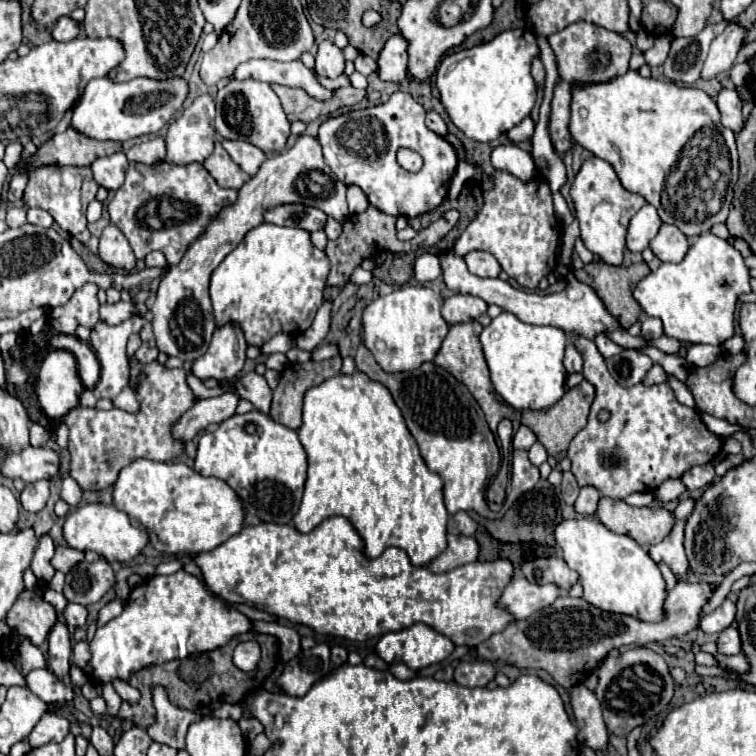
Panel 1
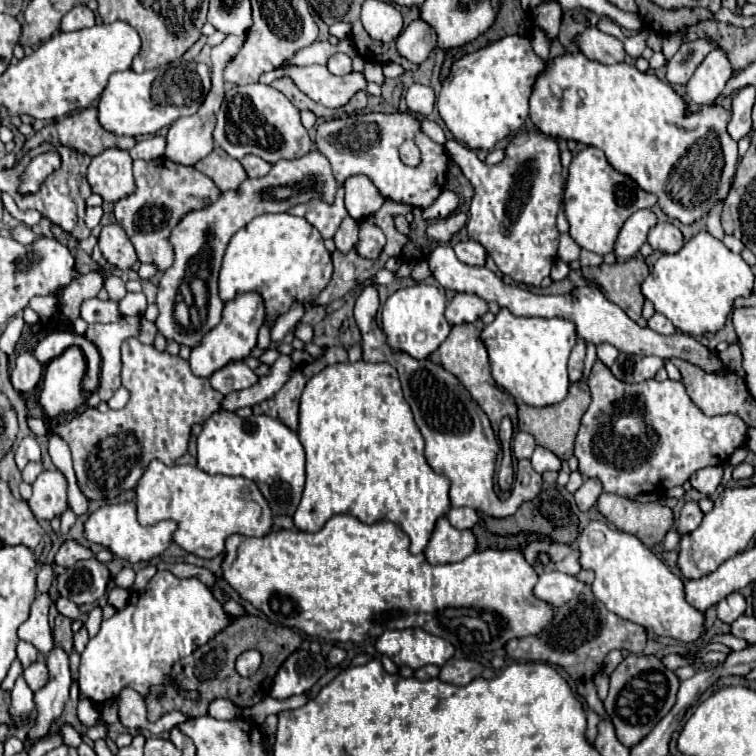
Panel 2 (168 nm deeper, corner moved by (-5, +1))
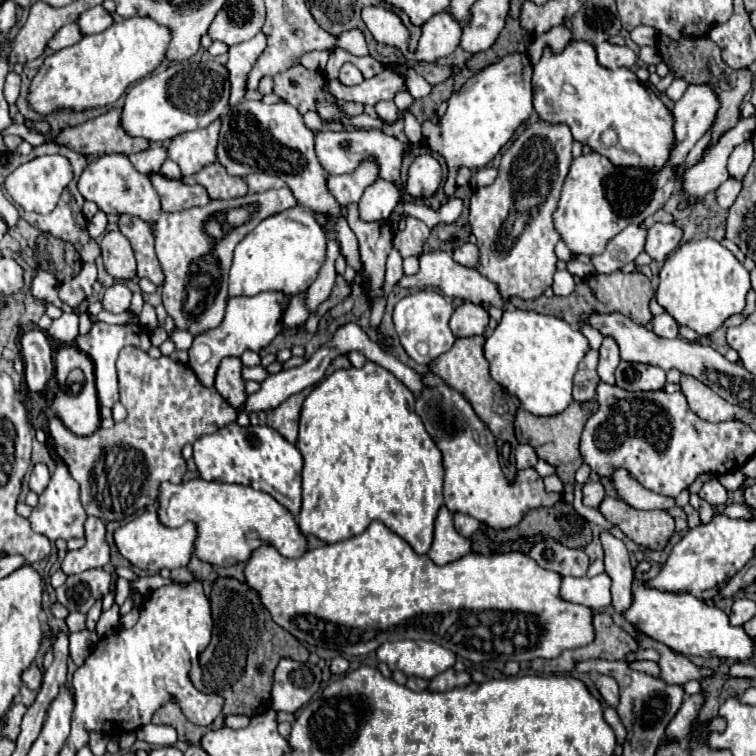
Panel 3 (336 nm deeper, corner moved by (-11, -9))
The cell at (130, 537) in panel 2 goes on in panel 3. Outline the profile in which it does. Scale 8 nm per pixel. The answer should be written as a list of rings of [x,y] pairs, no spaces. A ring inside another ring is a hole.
[[[144,512],[134,520],[126,522],[114,532],[114,544],[118,552],[136,568],[146,572],[160,572],[162,568],[184,568],[192,556],[192,544],[196,538],[196,526],[184,524],[180,528],[164,528],[156,516],[156,512]]]

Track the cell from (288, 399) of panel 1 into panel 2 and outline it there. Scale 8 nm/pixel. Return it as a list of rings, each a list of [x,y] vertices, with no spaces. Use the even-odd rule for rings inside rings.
[[[330,348],[320,360],[316,360],[314,364],[302,364],[296,368],[294,376],[282,386],[282,390],[270,398],[264,400],[260,404],[256,404],[252,410],[254,414],[266,414],[270,418],[280,420],[282,424],[286,424],[290,430],[298,428],[298,402],[300,402],[300,394],[306,386],[306,382],[318,374],[322,368],[334,364],[334,362],[346,362],[348,354],[344,348]]]

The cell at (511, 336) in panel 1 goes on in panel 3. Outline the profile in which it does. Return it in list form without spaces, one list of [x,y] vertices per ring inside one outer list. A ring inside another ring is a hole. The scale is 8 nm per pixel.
[[[518,308],[504,312],[502,320],[498,322],[498,328],[486,338],[486,344],[484,344],[484,356],[490,362],[492,378],[510,394],[514,394],[520,400],[522,408],[534,416],[554,416],[566,410],[566,406],[572,402],[574,372],[578,370],[578,364],[588,350],[590,346],[584,334],[572,328],[570,324],[566,324],[564,320],[536,314],[536,312],[518,310]]]

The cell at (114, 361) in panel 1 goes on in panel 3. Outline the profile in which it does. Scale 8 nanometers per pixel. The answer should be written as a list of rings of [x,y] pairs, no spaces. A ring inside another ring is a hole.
[[[96,322],[92,324],[92,330],[86,336],[78,336],[76,338],[76,346],[84,352],[88,352],[88,356],[94,362],[94,374],[96,374],[96,390],[98,390],[98,400],[102,406],[112,408],[118,400],[120,400],[120,392],[118,392],[118,374],[116,374],[116,360],[118,360],[118,352],[124,346],[136,346],[142,350],[148,350],[152,346],[150,342],[150,334],[146,328],[142,328],[140,324],[126,324],[126,326],[110,326],[104,322]]]

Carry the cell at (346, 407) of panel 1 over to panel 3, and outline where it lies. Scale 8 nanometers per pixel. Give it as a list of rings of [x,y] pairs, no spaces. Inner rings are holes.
[[[366,362],[362,368],[348,368],[348,370],[336,370],[330,376],[326,376],[304,400],[302,406],[302,414],[300,414],[300,436],[298,436],[298,450],[304,456],[304,470],[302,470],[302,510],[300,510],[300,518],[298,518],[298,526],[306,536],[316,536],[322,542],[340,542],[346,540],[350,536],[358,536],[362,534],[374,520],[384,522],[392,532],[396,532],[398,536],[402,536],[416,554],[426,554],[432,546],[432,538],[434,538],[434,522],[438,516],[438,510],[444,504],[444,494],[442,494],[442,486],[444,486],[444,470],[440,464],[440,450],[436,448],[436,444],[432,442],[432,438],[428,436],[420,416],[416,416],[416,412],[412,410],[412,402],[414,402],[414,394],[388,370],[380,368],[374,362]]]

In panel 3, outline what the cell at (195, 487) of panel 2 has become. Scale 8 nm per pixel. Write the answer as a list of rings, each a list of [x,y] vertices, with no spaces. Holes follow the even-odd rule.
[[[194,478],[182,484],[162,482],[158,496],[158,518],[168,528],[178,528],[184,522],[196,524],[194,554],[212,566],[246,562],[252,548],[270,542],[282,556],[300,558],[306,552],[306,538],[300,532],[294,516],[278,504],[270,494],[258,492],[242,484],[220,484]],[[248,532],[258,532],[258,540],[246,538]]]

